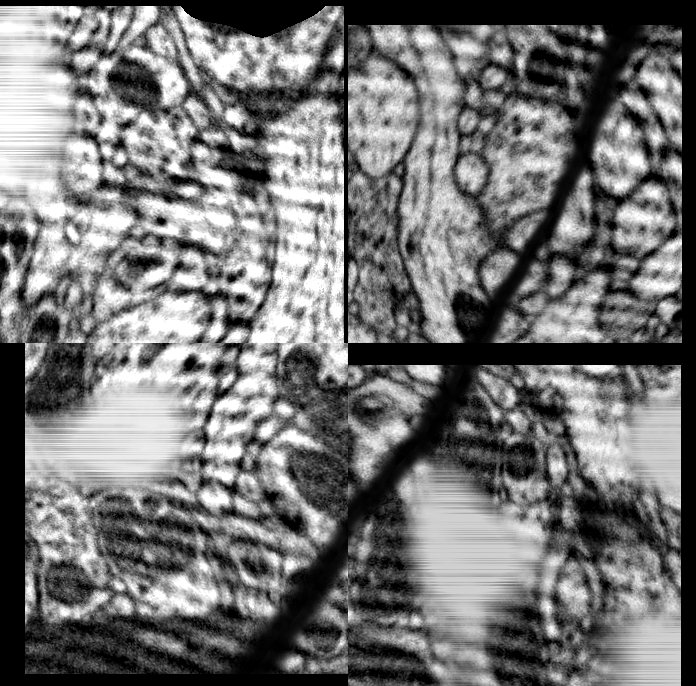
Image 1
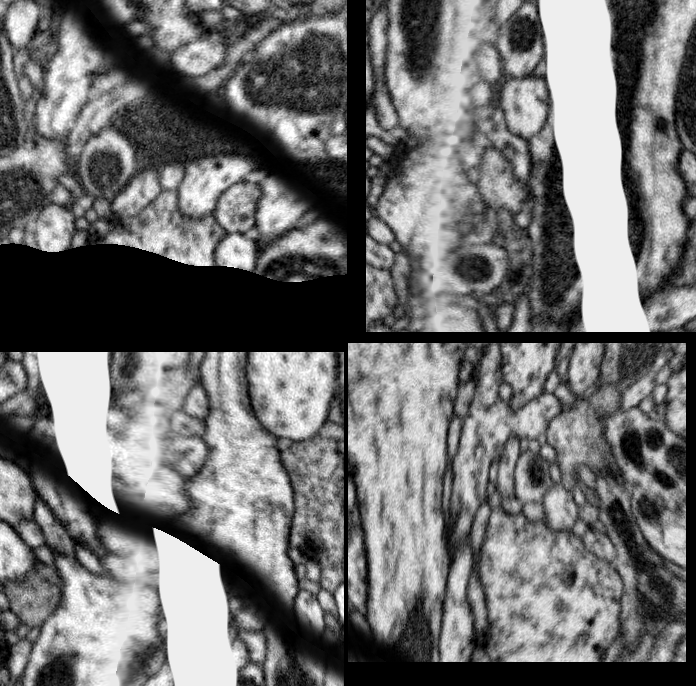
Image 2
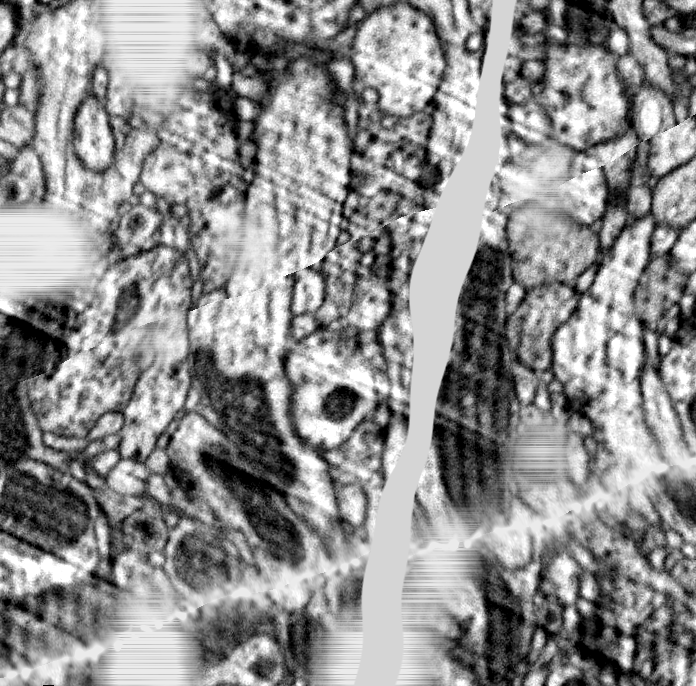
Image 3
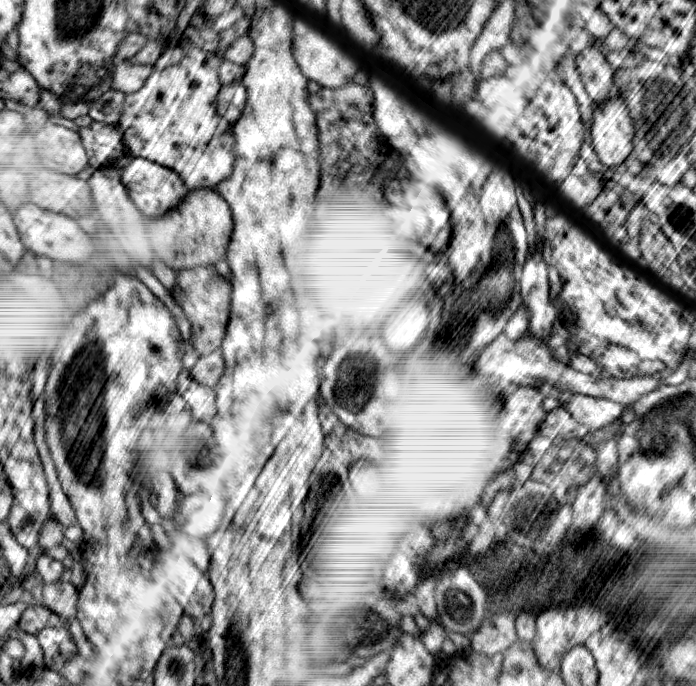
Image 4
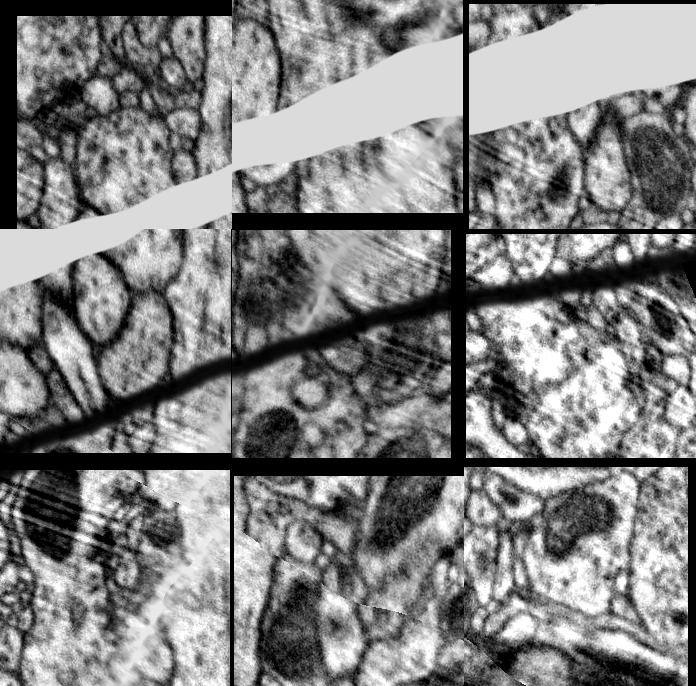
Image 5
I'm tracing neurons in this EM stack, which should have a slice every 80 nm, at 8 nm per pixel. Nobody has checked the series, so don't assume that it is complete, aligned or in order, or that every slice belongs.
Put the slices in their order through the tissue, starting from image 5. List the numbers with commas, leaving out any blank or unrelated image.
5, 4, 2, 1, 3

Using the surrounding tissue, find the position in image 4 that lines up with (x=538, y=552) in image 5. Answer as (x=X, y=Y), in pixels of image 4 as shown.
(x=632, y=447)

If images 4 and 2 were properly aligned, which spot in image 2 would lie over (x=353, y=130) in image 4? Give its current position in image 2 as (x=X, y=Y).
(x=325, y=475)

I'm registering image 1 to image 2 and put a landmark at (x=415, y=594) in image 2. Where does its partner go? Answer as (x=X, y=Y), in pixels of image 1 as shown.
(x=282, y=331)

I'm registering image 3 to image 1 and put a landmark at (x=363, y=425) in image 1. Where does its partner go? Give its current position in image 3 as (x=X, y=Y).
(x=295, y=375)

